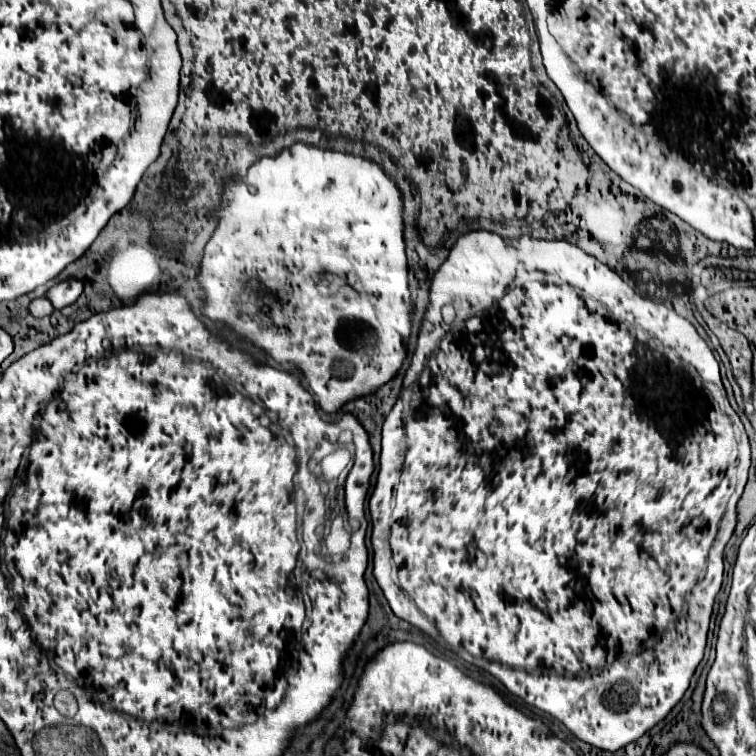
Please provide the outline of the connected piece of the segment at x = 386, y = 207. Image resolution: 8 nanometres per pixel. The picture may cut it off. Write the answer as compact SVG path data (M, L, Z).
M295 143L291 149L283 149L273 159L263 157L261 161L249 167L245 179L233 179L227 183L223 203L219 205L219 209L213 211L213 215L217 215L221 221L213 239L205 247L205 257L199 269L199 283L207 295L205 315L209 317L211 307L225 307L227 317L223 317L223 321L227 321L229 325L245 325L247 341L251 341L257 347L263 347L279 363L291 361L299 365L321 409L327 413L337 411L341 405L345 405L347 401L359 395L377 391L383 383L387 383L399 371L405 359L403 337L407 337L411 329L413 305L411 305L411 297L407 289L407 257L405 257L405 245L403 245L401 213L403 213L403 203L401 203L399 189L383 173L383 169L369 159L345 155L337 151L323 151L319 147L307 147L303 143Z

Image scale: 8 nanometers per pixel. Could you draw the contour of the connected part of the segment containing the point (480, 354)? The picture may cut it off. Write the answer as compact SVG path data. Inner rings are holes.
M471 231L471 233L465 233L465 235L461 235L461 237L459 237L459 239L457 239L457 243L455 243L455 245L453 245L453 249L451 249L451 253L449 253L449 257L447 257L447 259L445 259L445 263L443 263L443 265L441 265L441 267L439 267L439 269L437 269L437 273L435 273L435 275L433 275L433 279L431 279L431 285L429 285L429 303L427 303L427 309L425 309L425 315L423 315L423 319L421 319L421 327L419 327L419 337L417 337L417 347L415 347L415 353L413 353L413 357L411 357L411 365L409 365L409 369L407 369L407 371L405 371L405 377L403 377L403 385L401 385L401 395L399 395L399 399L397 399L397 403L395 403L395 407L393 407L393 411L391 411L391 413L389 413L389 415L387 415L387 417L385 417L385 423L383 423L383 449L381 449L381 461L379 461L379 477L377 477L377 485L375 485L375 489L373 489L373 493L371 493L371 499L369 499L369 505L371 505L371 515L373 515L373 519L375 519L375 521L373 521L373 535L371 535L371 543L373 543L373 575L375 575L375 579L377 579L377 583L379 583L379 587L381 587L381 589L383 589L383 593L385 593L385 597L387 597L387 601L389 601L389 605L391 605L391 609L393 609L393 613L395 613L395 615L397 615L397 617L399 617L399 619L403 619L403 621L407 621L407 623L411 623L411 625L413 625L413 627L417 627L417 629L419 629L419 631L423 631L423 633L427 633L427 635L429 635L429 637L431 637L431 635L433 635L433 631L435 631L435 633L439 633L439 639L437 639L437 641L439 641L439 643L443 643L443 641L445 641L445 645L447 645L447 647L449 647L449 649L451 649L451 651L455 651L455 653L457 653L457 655L459 655L459 657L463 657L463 659L465 659L465 661L469 661L469 663L473 663L473 665L475 665L475 667L479 667L479 669L483 669L483 671L487 671L487 673L491 673L491 675L493 675L493 677L497 677L497 679L499 679L499 681L501 681L501 683L503 683L503 685L505 685L505 687L507 687L507 689L509 689L509 691L511 691L511 693L513 693L513 695L517 695L517 697L521 697L521 699L523 699L523 701L525 701L525 703L529 703L529 705L533 705L533 707L537 707L537 709L541 709L541 711L545 711L545 713L549 713L549 715L551 715L551 717L555 717L555 719L559 719L559 721L561 721L561 723L563 723L563 725L565 725L565 727L567 727L567 729L569 729L569 731L571 731L571 733L573 733L573 735L575 735L575 737L577 737L577 739L581 739L581 741L585 741L585 743L589 743L589 745L591 745L591 747L597 747L597 749L603 749L603 751L619 751L619 749L623 749L623 747L625 747L625 745L629 745L629 743L633 743L633 741L637 741L637 739L639 739L639 737L641 737L641 735L645 735L645 733L647 733L647 731L649 731L649 729L651 729L651 727L655 727L655 725L657 725L657 723L659 723L659 721L661 721L661 719L665 719L665 717L667 717L667 713L669 713L669 711L671 711L671 709L673 709L673 707L675 707L675 705L677 705L677 703L679 703L679 701L681 701L681 697L683 697L683 695L685 695L685 691L687 691L687 689L689 689L689 681L691 681L691 677L693 677L693 673L695 673L695 669L697 669L697 665L699 665L699 663L701 663L701 659L703 659L703 651L705 651L705 643L707 643L707 633L709 633L709 621L711 621L711 613L713 613L713 601L715 601L715 595L717 595L717 593L719 593L719 589L721 589L721 579L723 579L723 549L725 549L725 545L727 545L727 543L729 543L729 539L731 539L731 535L733 535L733 529L735 529L735 523L737 523L737 517L735 517L735 513L733 513L733 511L735 511L735 505L733 505L733 501L735 501L735 497L737 497L737 489L741 489L741 495L743 495L743 489L745 489L745 483L747 483L747 473L749 473L749 463L751 463L751 451L749 451L749 439L747 439L747 433L745 433L745 429L743 429L743 423L741 423L741 419L739 419L739 415L737 415L737 413L736 413L736 412L735 412L735 409L733 409L733 407L731 407L731 404L730 404L730 402L729 402L729 399L728 399L728 398L727 398L727 393L725 393L725 387L724 387L724 386L723 386L723 381L722 381L722 379L721 379L721 374L720 374L720 365L719 365L719 362L718 362L718 361L717 361L717 359L715 359L715 355L713 355L713 351L711 351L711 349L709 349L709 345L707 345L707 343L705 343L705 341L703 341L703 339L701 339L701 335L699 335L699 333L697 333L697 329L695 329L695 327L693 327L693 325L691 325L691 323L645 323L645 315L647 315L647 321L651 321L651 311L647 311L647 313L645 313L645 297L641 297L641 295L639 295L639 293L635 293L635 289L631 289L631 287L629 287L629 285L627 285L627 283L625 283L625 281L623 281L623 279L621 279L621 277L619 277L619 275L617 275L617 273L615 273L615 271L613 271L613 269L609 269L609 267L607 267L607 265L603 265L603 263L601 263L601 261L597 261L597 259L595 259L595 257L591 257L591 255L589 255L589 253L585 253L585 251L581 251L581 249L579 249L579 247L577 247L577 245L573 245L573 243L567 243L567 241L561 241L561 239L551 239L551 241L549 241L549 239L533 239L533 237L527 237L527 235L523 235L523 237L519 237L519 239L505 239L505 237L501 237L501 235L497 235L497 233L489 233L489 231ZM445 305L451 305L451 307L453 307L453 309L455 309L455 317L453 317L453 319L451 319L451 321L445 321L445 319L443 319L443 315L441 315L441 309L443 309L443 307L445 307Z

